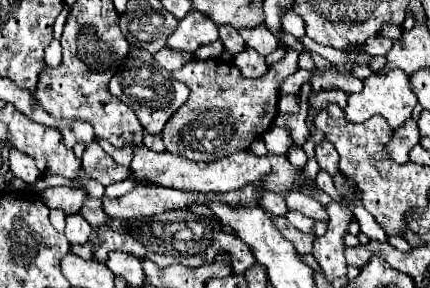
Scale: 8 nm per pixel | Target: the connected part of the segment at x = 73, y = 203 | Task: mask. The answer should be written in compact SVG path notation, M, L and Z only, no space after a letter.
M49 187L41 193L41 197L47 207L57 207L67 215L71 215L71 213L79 213L86 193L80 188Z

